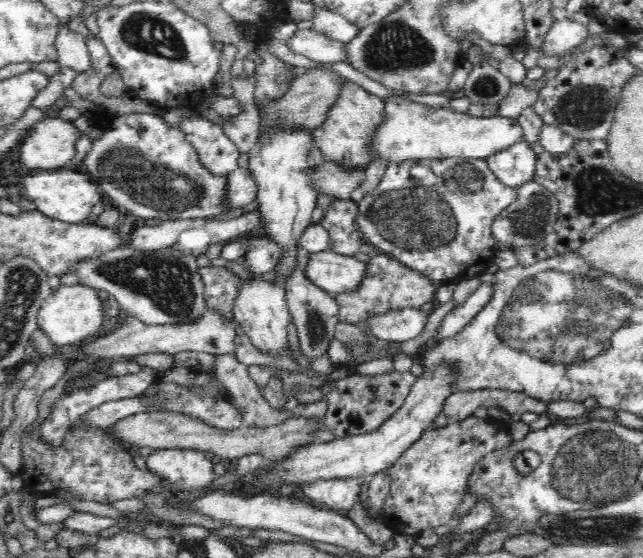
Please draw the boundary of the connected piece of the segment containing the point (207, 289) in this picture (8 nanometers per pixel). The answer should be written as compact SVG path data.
M200 266L199 275L207 308L217 310L224 318L232 318L242 279L226 267Z

